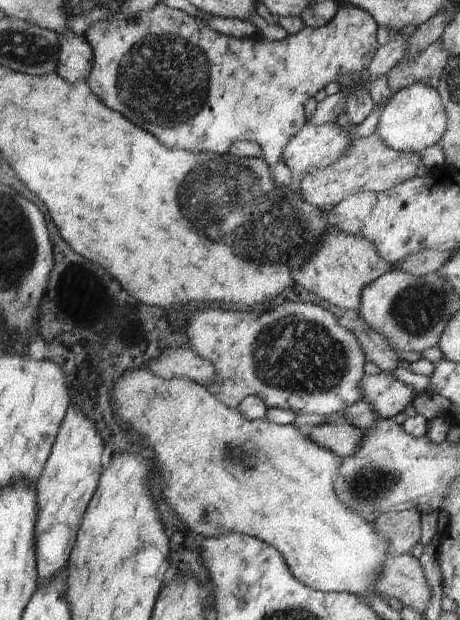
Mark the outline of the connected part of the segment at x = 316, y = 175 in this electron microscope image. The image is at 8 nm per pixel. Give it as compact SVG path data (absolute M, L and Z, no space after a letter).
M377 131L369 137L361 137L349 143L347 151L331 165L306 170L299 181L299 195L305 203L319 207L319 211L330 211L337 203L356 192L378 193L387 191L407 179L414 177L417 169L423 165L418 153L395 151L387 147Z

